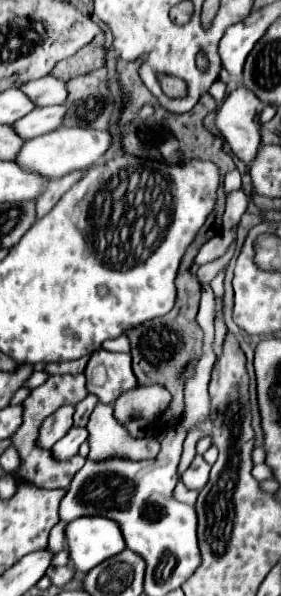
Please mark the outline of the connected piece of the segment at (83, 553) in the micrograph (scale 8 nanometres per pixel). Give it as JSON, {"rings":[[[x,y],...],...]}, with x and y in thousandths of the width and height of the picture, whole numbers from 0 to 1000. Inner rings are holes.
{"rings":[[[278,869],[235,883],[249,943],[285,960],[320,960],[391,933],[427,930],[448,913],[427,883],[391,869]]]}

